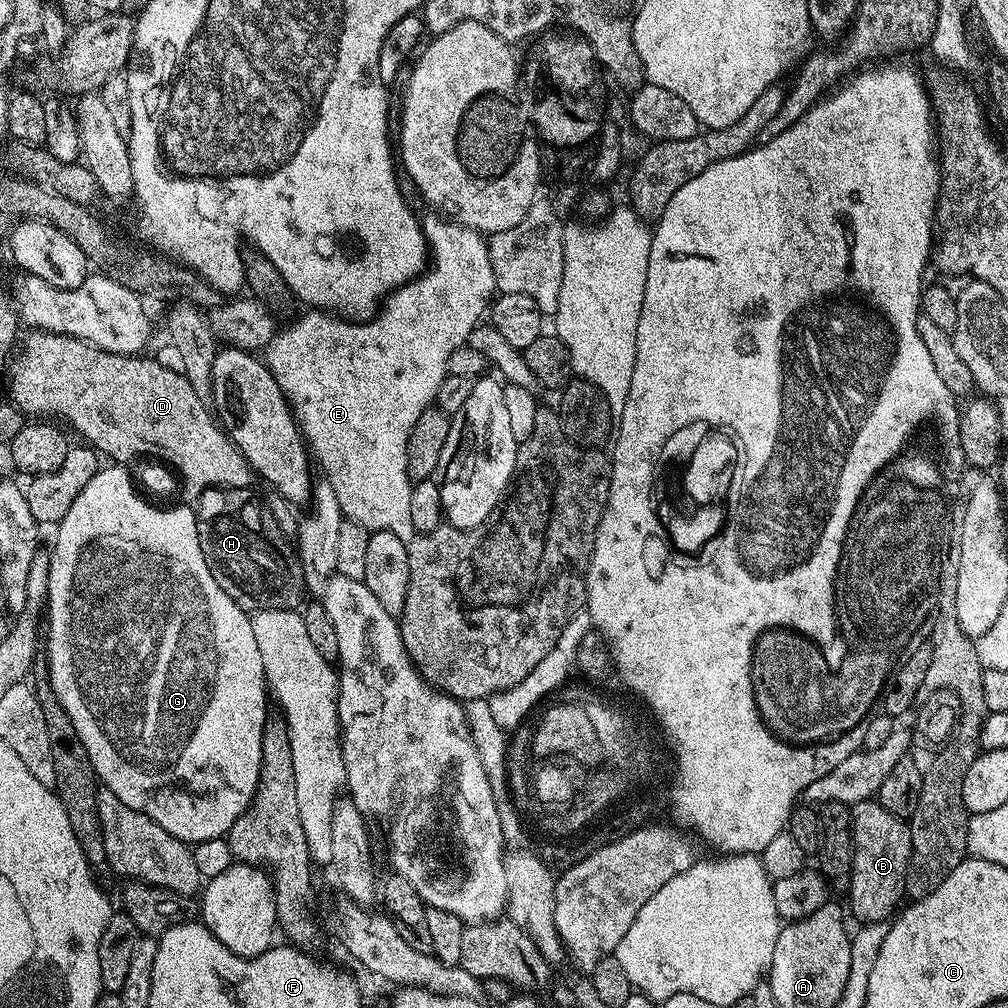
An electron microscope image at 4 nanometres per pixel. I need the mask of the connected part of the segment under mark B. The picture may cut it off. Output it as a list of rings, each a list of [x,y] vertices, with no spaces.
[[[876,798],[851,805],[850,811],[854,862],[846,899],[852,903],[857,921],[878,924],[887,921],[887,916],[891,917],[901,907],[900,899],[905,899],[906,874],[912,857],[912,830],[905,817],[890,814]]]

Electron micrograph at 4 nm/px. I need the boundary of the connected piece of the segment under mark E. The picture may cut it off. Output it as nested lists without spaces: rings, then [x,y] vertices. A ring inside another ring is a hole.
[[[431,215],[422,220],[431,267],[415,280],[389,292],[371,320],[353,322],[323,310],[308,310],[297,324],[290,325],[285,332],[277,331],[262,349],[262,359],[284,391],[285,399],[290,401],[303,439],[315,463],[316,460],[320,463],[323,479],[330,482],[341,513],[369,533],[398,534],[406,542],[414,535],[410,522],[413,481],[408,475],[406,458],[410,430],[414,430],[414,422],[435,401],[438,386],[442,386],[448,375],[450,354],[467,345],[468,336],[481,323],[480,315],[489,311],[497,291],[488,257],[488,240],[443,215]]]

